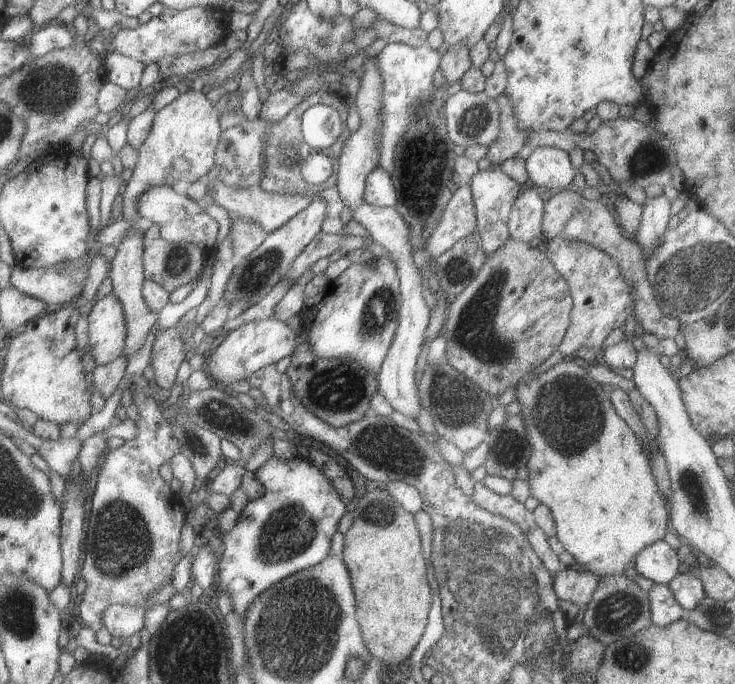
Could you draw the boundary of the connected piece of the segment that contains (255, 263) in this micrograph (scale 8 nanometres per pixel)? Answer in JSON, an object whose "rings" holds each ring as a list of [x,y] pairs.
{"rings":[[[316,198],[315,202],[300,212],[299,216],[274,233],[270,233],[269,240],[235,268],[224,296],[224,299],[228,299],[232,304],[231,319],[238,318],[246,310],[250,310],[252,306],[262,302],[276,288],[276,284],[286,277],[302,252],[305,252],[306,248],[324,230],[328,212],[330,212],[328,202],[324,198]]]}

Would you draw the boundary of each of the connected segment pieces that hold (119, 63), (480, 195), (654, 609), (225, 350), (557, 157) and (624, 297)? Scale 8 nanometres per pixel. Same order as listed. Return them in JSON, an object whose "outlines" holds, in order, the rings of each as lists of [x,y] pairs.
{"outlines":[[[[113,49],[110,50],[106,58],[109,69],[108,82],[118,84],[127,91],[133,88],[142,89],[147,70],[147,65],[144,62],[128,58],[124,54],[118,54]]],[[[501,168],[479,171],[476,176],[468,180],[475,195],[478,214],[478,233],[484,242],[486,257],[494,254],[498,248],[509,239],[509,217],[512,215],[513,205],[521,195],[522,186],[506,176]]],[[[665,583],[655,584],[647,594],[651,603],[651,620],[655,626],[665,628],[670,626],[670,624],[685,618],[686,610],[676,601],[674,594]]],[[[272,316],[268,320],[256,320],[243,324],[232,331],[208,354],[210,356],[211,374],[217,385],[228,388],[233,382],[249,380],[257,371],[271,365],[277,365],[280,360],[291,357],[300,346],[300,333],[286,321],[280,321]]],[[[539,147],[526,152],[528,183],[541,190],[560,192],[573,184],[579,174],[572,166],[568,151],[555,147]]],[[[555,237],[548,243],[546,256],[566,280],[573,301],[570,327],[559,351],[564,356],[573,356],[583,347],[600,349],[612,330],[622,328],[628,316],[634,315],[635,303],[629,285],[624,281],[619,265],[606,252],[589,243],[562,237]]]]}

